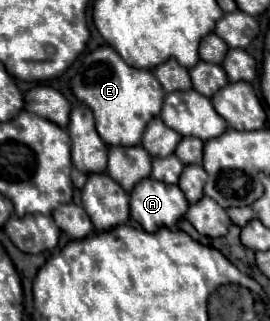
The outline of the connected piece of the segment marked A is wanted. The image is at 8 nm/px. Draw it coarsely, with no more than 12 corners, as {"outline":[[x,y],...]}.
{"outline":[[144,178],[130,216],[146,230],[172,228],[188,200],[178,186]]}

